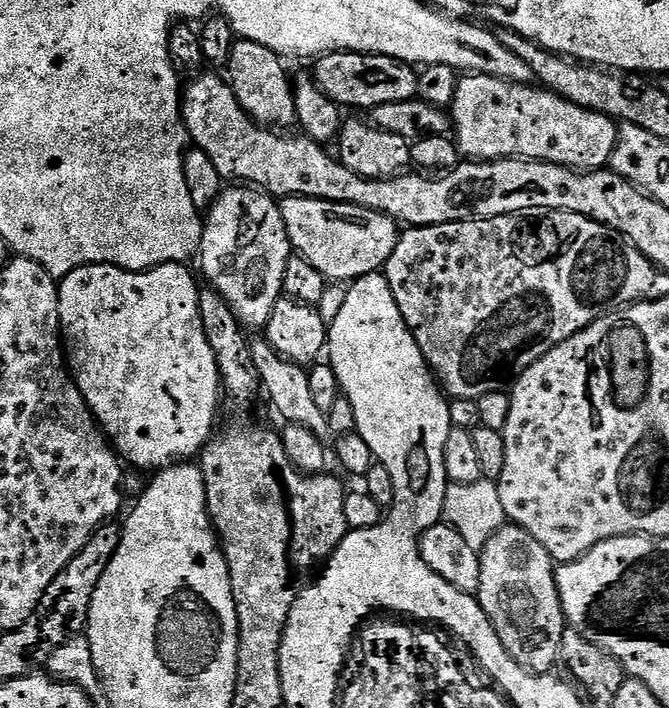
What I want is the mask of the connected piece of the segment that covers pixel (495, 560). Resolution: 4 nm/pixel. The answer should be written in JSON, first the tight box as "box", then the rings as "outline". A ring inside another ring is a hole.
{"box":[474,522,566,673],"outline":[[[511,522],[505,523],[498,534],[490,542],[486,542],[479,554],[482,582],[474,595],[480,601],[486,618],[490,618],[502,646],[506,646],[514,660],[529,672],[551,673],[555,669],[552,667],[557,667],[560,658],[562,634],[566,627],[552,555],[548,553],[546,546],[542,546],[542,542],[538,542],[538,538],[534,538],[534,534]]]}

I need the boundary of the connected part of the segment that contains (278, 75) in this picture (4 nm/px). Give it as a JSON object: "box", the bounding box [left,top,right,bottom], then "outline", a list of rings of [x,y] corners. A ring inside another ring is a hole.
{"box":[226,39,296,130],"outline":[[[237,39],[230,50],[226,79],[231,84],[242,110],[257,124],[275,126],[288,130],[296,124],[296,107],[294,106],[293,81],[288,80],[284,69],[285,61],[274,50],[258,46],[258,42]]]}

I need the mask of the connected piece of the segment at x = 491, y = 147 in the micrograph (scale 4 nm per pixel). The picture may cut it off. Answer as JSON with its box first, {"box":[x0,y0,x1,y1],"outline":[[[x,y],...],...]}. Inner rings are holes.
{"box":[450,75,617,170],"outline":[[[461,75],[454,102],[450,105],[450,115],[459,151],[476,162],[519,158],[545,160],[577,170],[600,170],[611,161],[612,152],[616,149],[617,121],[592,109],[578,106],[572,100],[549,92],[543,86],[509,84],[506,80],[499,80],[497,76]]]}

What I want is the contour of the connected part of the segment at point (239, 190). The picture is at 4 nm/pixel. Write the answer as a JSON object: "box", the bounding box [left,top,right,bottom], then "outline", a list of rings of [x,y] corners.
{"box":[198,186,294,329],"outline":[[[228,186],[207,209],[198,261],[207,283],[234,310],[245,329],[267,329],[270,314],[284,291],[282,274],[294,249],[286,234],[280,205],[255,186]]]}

